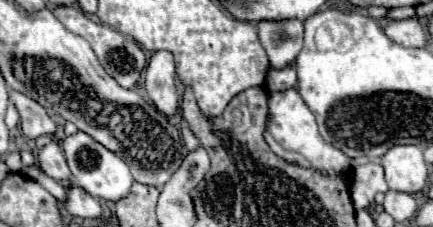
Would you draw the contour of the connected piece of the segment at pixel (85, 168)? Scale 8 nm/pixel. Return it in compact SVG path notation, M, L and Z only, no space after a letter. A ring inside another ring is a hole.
M76 132L74 136L68 136L62 140L62 148L66 152L66 160L74 176L74 184L84 188L90 196L118 202L130 194L134 178L130 174L128 164L118 154L110 152L100 142L96 142L92 136L88 136L86 132Z

